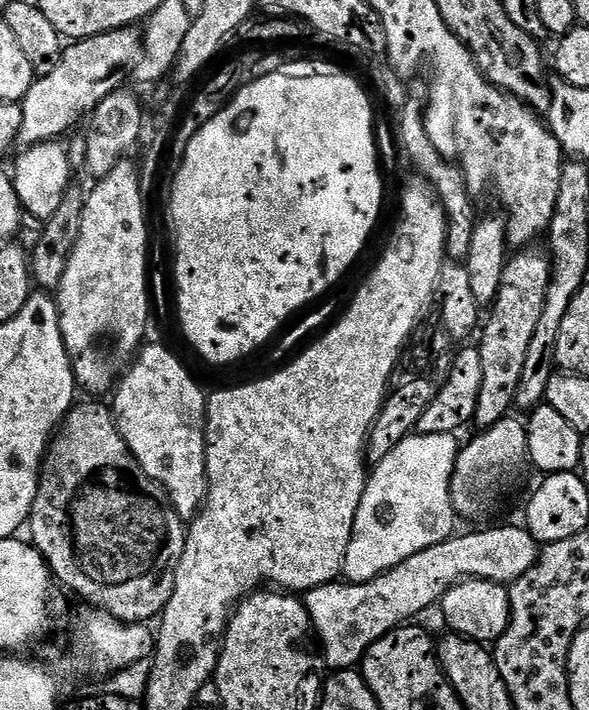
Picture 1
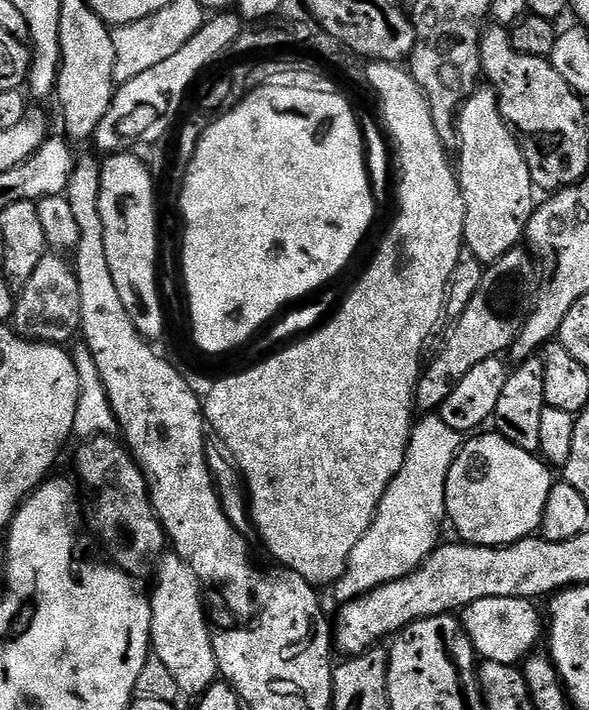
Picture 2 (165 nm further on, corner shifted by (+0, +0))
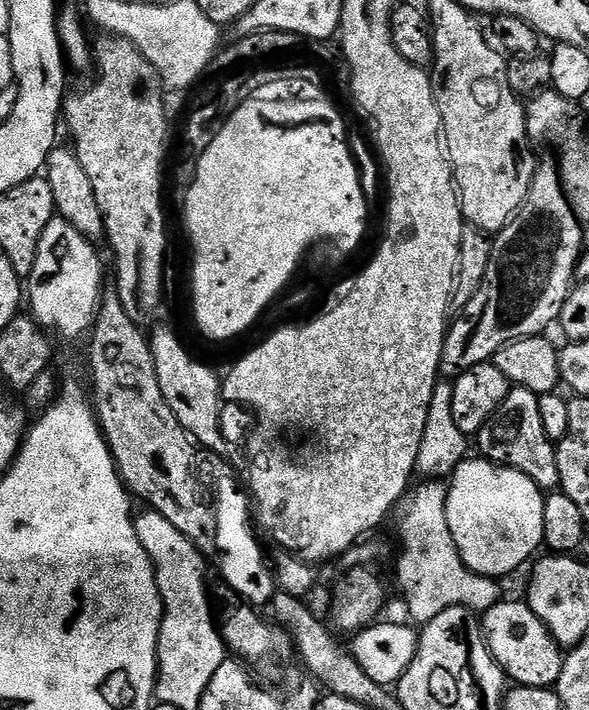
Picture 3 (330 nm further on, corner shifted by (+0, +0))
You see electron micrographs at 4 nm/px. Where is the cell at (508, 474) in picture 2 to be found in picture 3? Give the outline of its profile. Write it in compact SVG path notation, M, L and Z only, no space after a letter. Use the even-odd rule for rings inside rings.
M465 458L450 477L448 500L445 502L447 521L461 552L462 562L470 571L484 577L503 578L518 571L524 563L527 565L541 551L539 548L544 544L542 518L546 496L536 483L518 470L503 468L483 458L472 459Z

